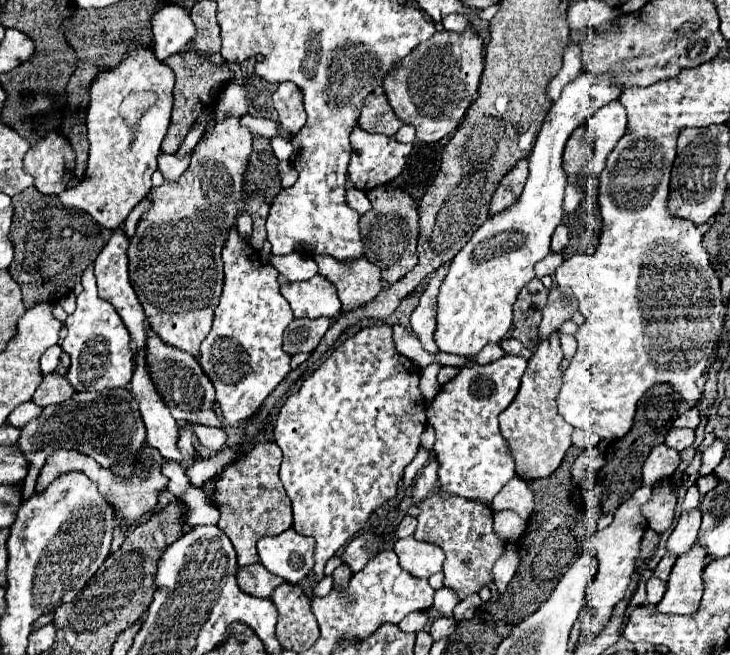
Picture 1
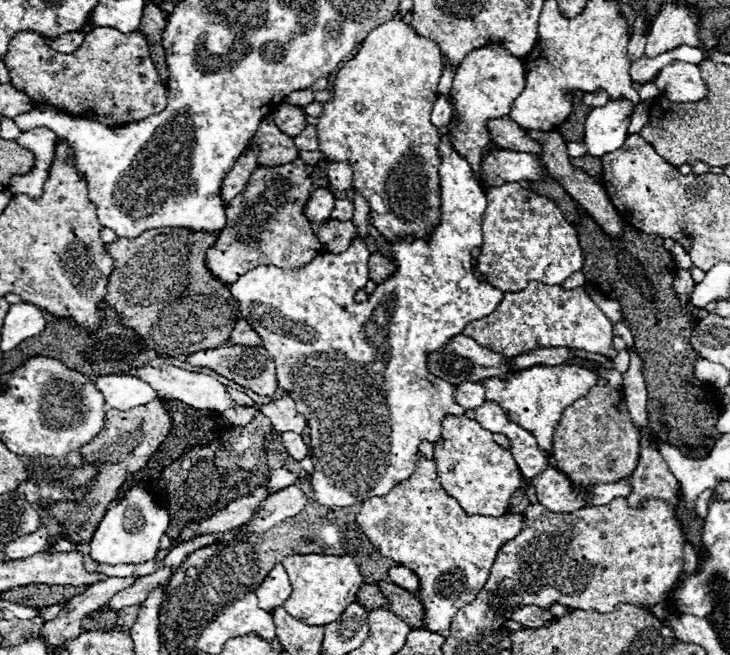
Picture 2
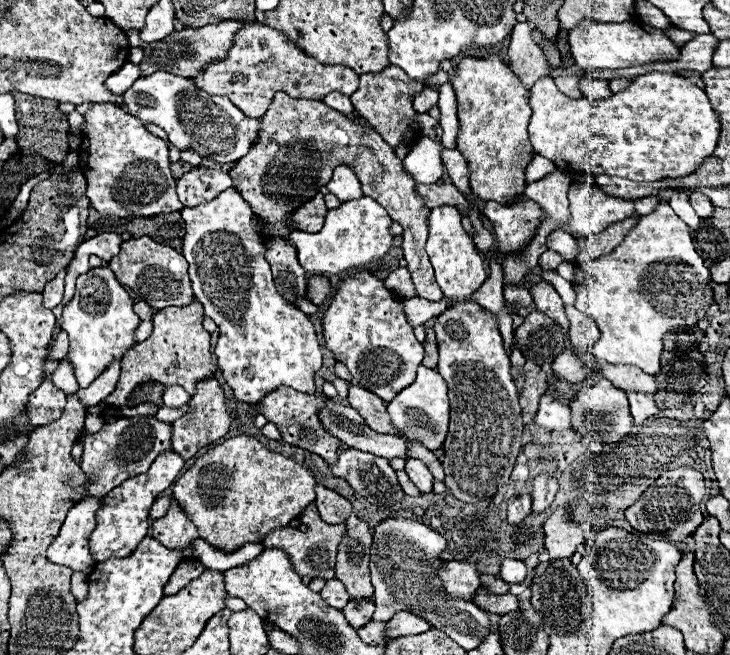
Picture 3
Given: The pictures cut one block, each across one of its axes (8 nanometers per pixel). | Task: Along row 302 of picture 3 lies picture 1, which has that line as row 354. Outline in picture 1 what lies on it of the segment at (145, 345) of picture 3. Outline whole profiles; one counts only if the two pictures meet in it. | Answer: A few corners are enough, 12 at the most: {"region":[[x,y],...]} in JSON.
{"region":[[216,120],[178,182],[150,190],[128,272],[150,328],[198,358],[244,198],[252,136]]}

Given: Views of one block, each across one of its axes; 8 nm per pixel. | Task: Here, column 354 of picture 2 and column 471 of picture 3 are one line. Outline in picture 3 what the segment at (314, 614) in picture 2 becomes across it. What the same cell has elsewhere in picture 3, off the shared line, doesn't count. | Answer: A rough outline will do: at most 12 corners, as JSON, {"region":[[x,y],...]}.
{"region":[[444,562],[438,576],[468,602],[480,588],[476,564]]}

